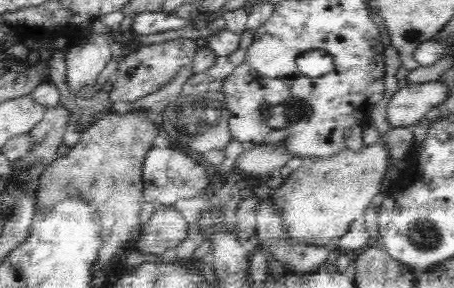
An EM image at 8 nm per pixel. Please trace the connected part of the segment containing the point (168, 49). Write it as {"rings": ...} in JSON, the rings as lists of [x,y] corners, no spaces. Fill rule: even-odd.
{"rings":[[[177,38],[137,47],[121,62],[115,80],[111,84],[109,100],[112,103],[135,103],[137,99],[159,91],[177,74],[180,66],[194,60],[195,50],[198,46],[197,39]]]}

